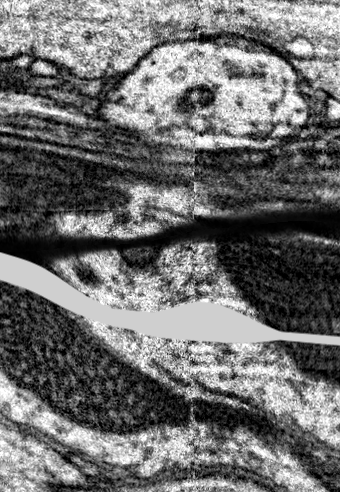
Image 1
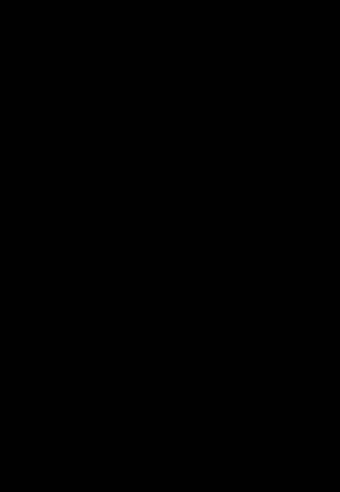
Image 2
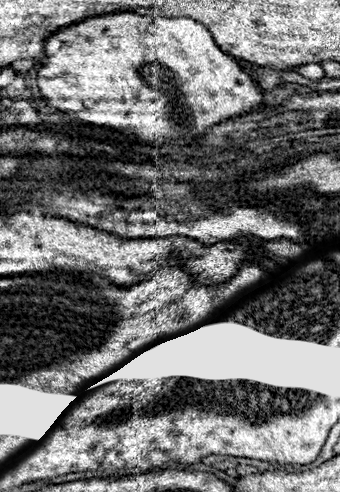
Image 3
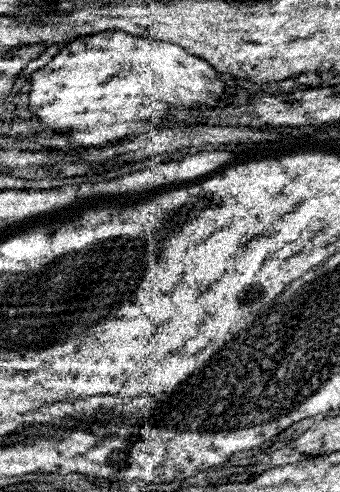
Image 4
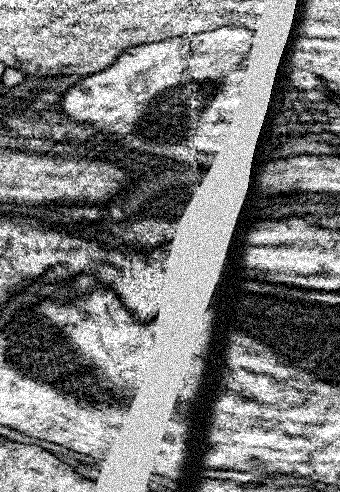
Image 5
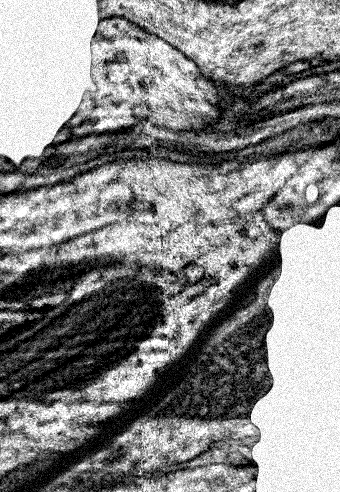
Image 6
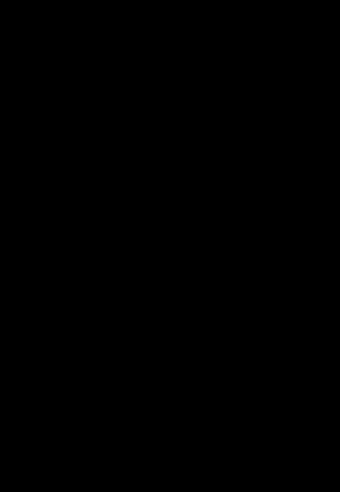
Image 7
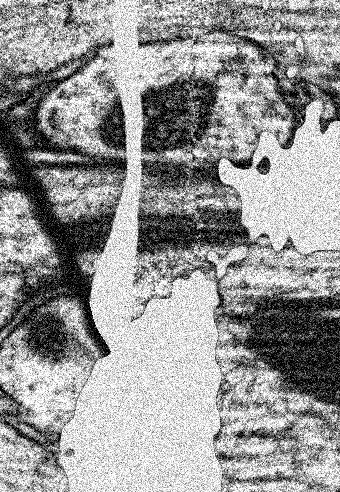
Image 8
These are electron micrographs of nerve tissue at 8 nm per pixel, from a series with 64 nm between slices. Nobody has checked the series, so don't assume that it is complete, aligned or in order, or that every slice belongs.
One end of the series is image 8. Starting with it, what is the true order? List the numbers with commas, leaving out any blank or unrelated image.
8, 5, 3, 1, 6, 4

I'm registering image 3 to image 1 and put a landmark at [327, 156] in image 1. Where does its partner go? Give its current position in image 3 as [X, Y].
[19, 124]

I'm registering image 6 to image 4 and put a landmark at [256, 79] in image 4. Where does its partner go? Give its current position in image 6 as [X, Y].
[241, 82]

